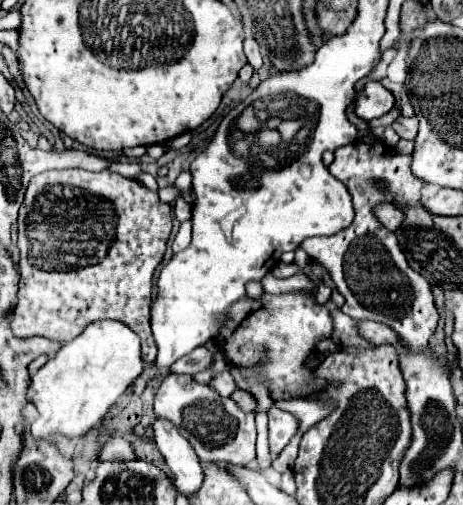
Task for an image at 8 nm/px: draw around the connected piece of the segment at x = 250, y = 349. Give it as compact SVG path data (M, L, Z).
M263 295L261 299L241 299L229 309L229 319L223 323L217 337L219 349L237 365L255 365L263 361L261 375L271 381L273 399L309 397L325 387L325 381L315 379L305 369L307 357L313 353L315 343L331 337L333 323L327 307L319 307L313 295Z

